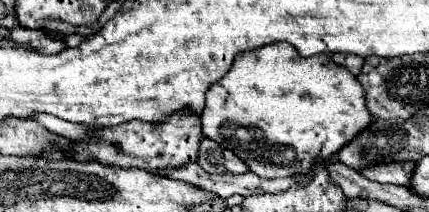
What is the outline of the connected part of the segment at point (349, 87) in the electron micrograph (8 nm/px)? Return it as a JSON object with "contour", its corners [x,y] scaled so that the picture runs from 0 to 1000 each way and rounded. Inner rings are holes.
{"contour":[[[636,203],[552,259],[534,344],[515,392],[492,401],[483,429],[483,495],[469,542],[473,637],[543,712],[580,807],[604,835],[683,835],[720,807],[734,759],[758,759],[790,722],[823,637],[837,637],[869,580],[869,542],[851,495],[851,429],[832,363],[804,316],[776,297],[767,259],[702,269],[674,203]]]}

